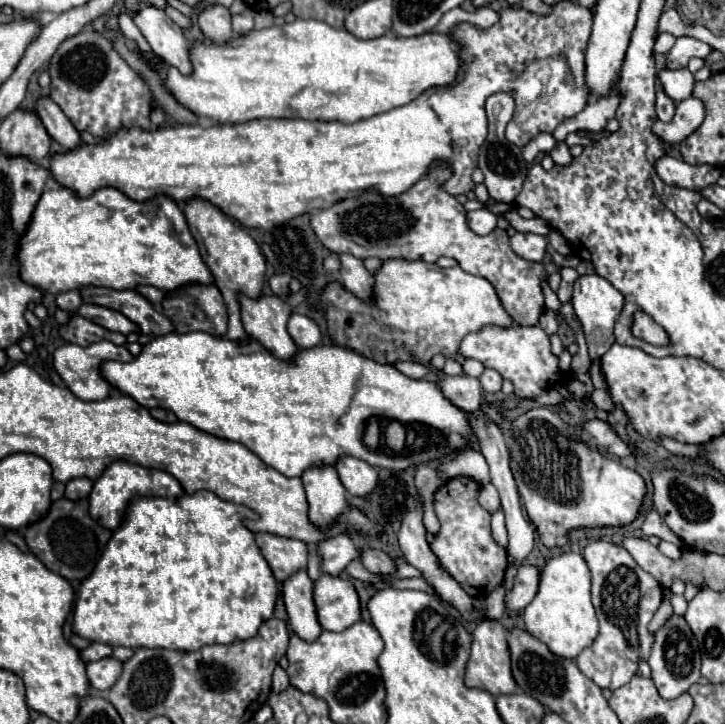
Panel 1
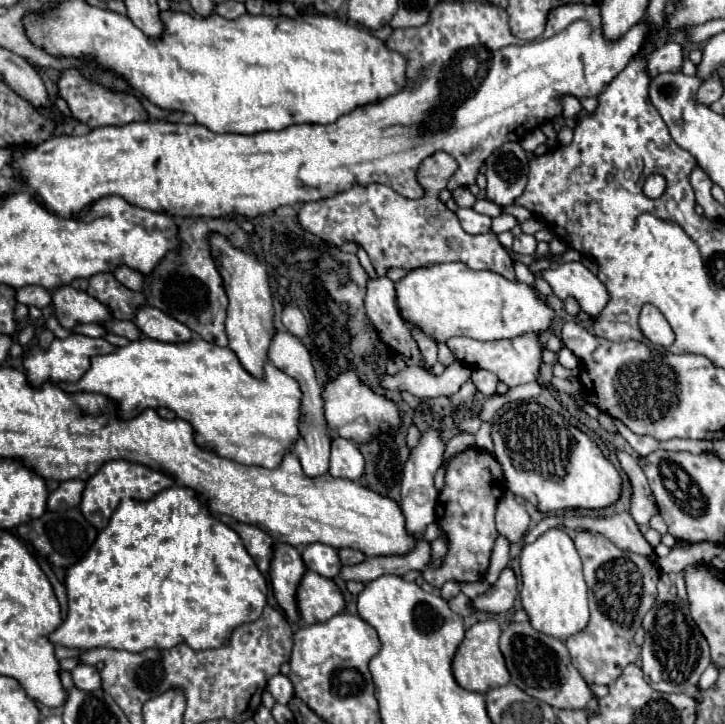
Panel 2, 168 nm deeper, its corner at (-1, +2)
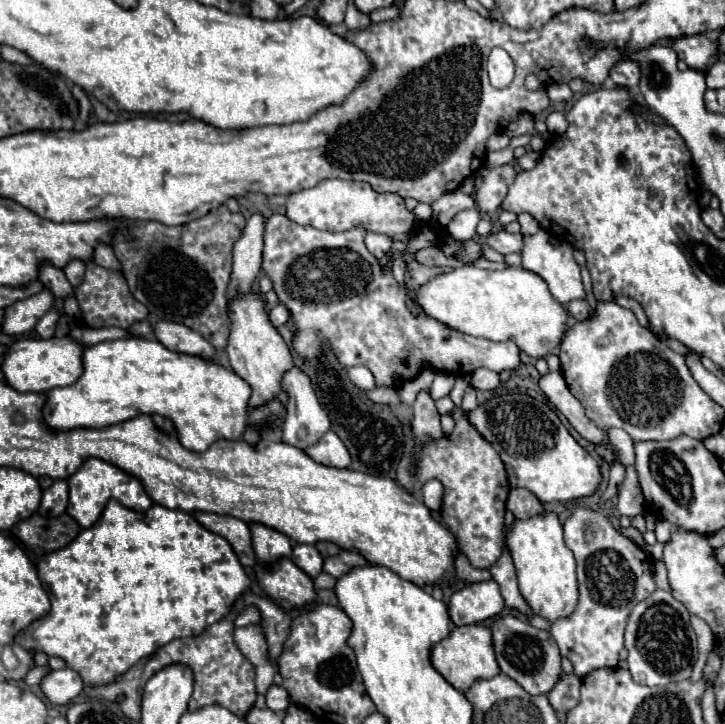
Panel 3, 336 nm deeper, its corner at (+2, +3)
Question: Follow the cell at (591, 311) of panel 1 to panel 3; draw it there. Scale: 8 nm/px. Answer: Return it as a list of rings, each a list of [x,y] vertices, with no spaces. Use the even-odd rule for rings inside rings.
[[[538,230],[536,234],[532,236],[522,236],[524,240],[524,248],[522,248],[522,268],[528,268],[536,274],[540,274],[552,296],[556,300],[576,300],[576,298],[584,298],[584,286],[582,286],[582,280],[580,280],[580,266],[576,264],[574,256],[572,256],[572,246],[568,242],[562,242],[558,246],[552,246],[548,240],[546,240],[548,232],[546,230]]]

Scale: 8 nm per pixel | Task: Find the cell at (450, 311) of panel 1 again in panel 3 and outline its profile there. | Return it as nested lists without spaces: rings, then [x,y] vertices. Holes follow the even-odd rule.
[[[460,266],[420,286],[418,302],[428,316],[450,328],[496,342],[512,340],[532,358],[548,356],[564,338],[568,322],[566,306],[550,294],[542,276],[510,266],[504,270]]]

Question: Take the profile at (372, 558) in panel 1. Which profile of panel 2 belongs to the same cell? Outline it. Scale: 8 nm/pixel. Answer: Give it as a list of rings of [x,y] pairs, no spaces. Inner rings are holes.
[[[341,549],[339,551],[339,557],[341,557],[341,561],[343,561],[343,565],[357,565],[357,563],[363,563],[367,557],[361,553],[361,551],[357,551],[357,549]]]

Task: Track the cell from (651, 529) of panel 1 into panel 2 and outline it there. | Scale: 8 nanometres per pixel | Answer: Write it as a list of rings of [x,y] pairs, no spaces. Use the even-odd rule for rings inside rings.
[[[617,451],[619,463],[623,467],[623,471],[627,473],[629,481],[631,481],[631,489],[633,489],[633,499],[631,499],[631,515],[635,519],[637,525],[649,525],[651,517],[659,515],[659,509],[655,505],[655,497],[651,497],[651,489],[647,483],[645,473],[641,471],[639,463],[635,457],[631,457],[625,451]]]

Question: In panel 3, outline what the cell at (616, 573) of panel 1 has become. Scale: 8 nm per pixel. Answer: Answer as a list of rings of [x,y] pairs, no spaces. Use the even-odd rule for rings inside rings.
[[[576,508],[564,522],[564,542],[578,564],[580,596],[572,616],[552,622],[550,634],[560,654],[574,664],[574,674],[584,678],[596,668],[614,668],[618,664],[628,614],[640,600],[650,596],[656,586],[652,580],[652,560],[630,538],[622,536],[600,510]]]

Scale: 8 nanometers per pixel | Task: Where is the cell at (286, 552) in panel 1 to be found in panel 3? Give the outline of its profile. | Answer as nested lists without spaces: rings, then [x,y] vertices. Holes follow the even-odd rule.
[[[194,512],[192,516],[210,532],[224,536],[230,542],[230,546],[236,552],[242,566],[254,566],[256,564],[250,528],[246,522],[236,520],[234,516],[220,516],[220,514],[212,514],[212,512]]]

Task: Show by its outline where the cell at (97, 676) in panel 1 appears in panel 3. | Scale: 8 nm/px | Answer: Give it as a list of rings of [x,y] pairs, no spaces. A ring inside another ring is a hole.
[[[62,668],[62,670],[54,670],[48,672],[42,682],[40,688],[44,692],[44,696],[56,704],[56,706],[66,706],[70,704],[74,698],[78,698],[82,694],[84,682],[82,678],[70,670],[70,668]]]

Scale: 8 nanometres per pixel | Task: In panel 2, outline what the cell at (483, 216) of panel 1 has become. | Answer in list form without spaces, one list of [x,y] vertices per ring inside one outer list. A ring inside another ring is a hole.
[[[457,209],[457,217],[461,221],[461,227],[471,235],[487,233],[491,229],[491,217],[481,215],[475,209]]]

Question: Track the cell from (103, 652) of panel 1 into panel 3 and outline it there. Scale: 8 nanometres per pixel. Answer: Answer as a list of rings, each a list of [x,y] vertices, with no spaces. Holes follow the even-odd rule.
[[[40,666],[40,668],[32,668],[32,670],[28,670],[28,674],[24,676],[24,682],[26,682],[28,686],[38,686],[38,684],[40,684],[40,680],[42,680],[46,674],[48,674],[46,666]]]

